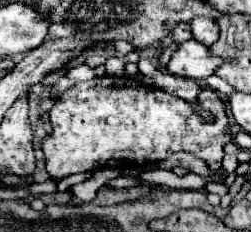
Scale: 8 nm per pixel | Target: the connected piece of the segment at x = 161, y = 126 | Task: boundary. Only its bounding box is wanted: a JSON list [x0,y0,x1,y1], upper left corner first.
[41,76,231,178]

